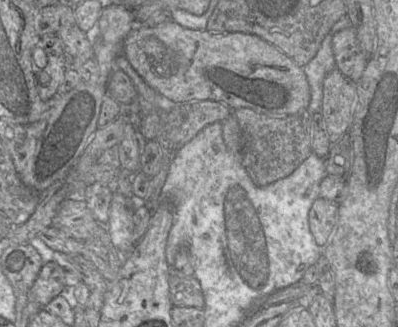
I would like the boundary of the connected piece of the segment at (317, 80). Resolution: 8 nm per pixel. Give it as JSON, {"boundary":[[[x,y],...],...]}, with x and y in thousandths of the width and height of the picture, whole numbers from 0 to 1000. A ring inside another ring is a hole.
{"boundary":[[[869,49],[847,64],[812,119],[794,168],[761,205],[779,269],[779,312],[771,327],[779,352],[807,343],[812,245],[824,220],[842,211],[834,113],[849,95],[882,80],[882,64]]]}

